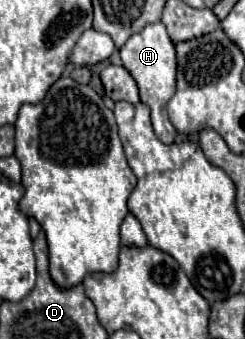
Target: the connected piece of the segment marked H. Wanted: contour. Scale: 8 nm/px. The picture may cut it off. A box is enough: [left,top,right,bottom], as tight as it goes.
[121,23,177,145]

